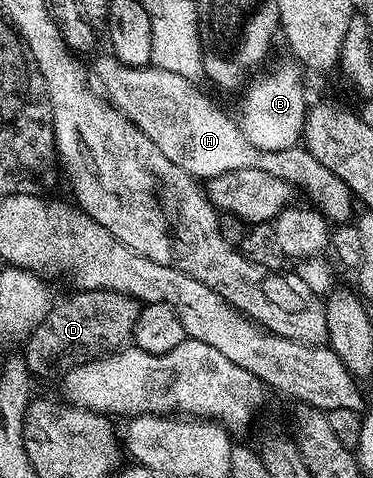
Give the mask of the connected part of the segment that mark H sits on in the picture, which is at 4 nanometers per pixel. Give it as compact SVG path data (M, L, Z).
M113 57L96 60L94 75L108 102L124 113L128 121L136 124L140 133L144 133L144 137L148 137L148 141L152 141L152 145L172 161L172 165L184 169L184 173L199 181L209 181L220 177L220 173L232 173L232 169L259 167L274 177L280 177L291 187L302 187L308 196L313 197L315 206L329 222L341 225L351 220L352 196L344 181L317 162L305 146L276 151L256 149L256 145L244 137L239 120L229 119L208 96L202 95L195 80L153 65L129 67Z

